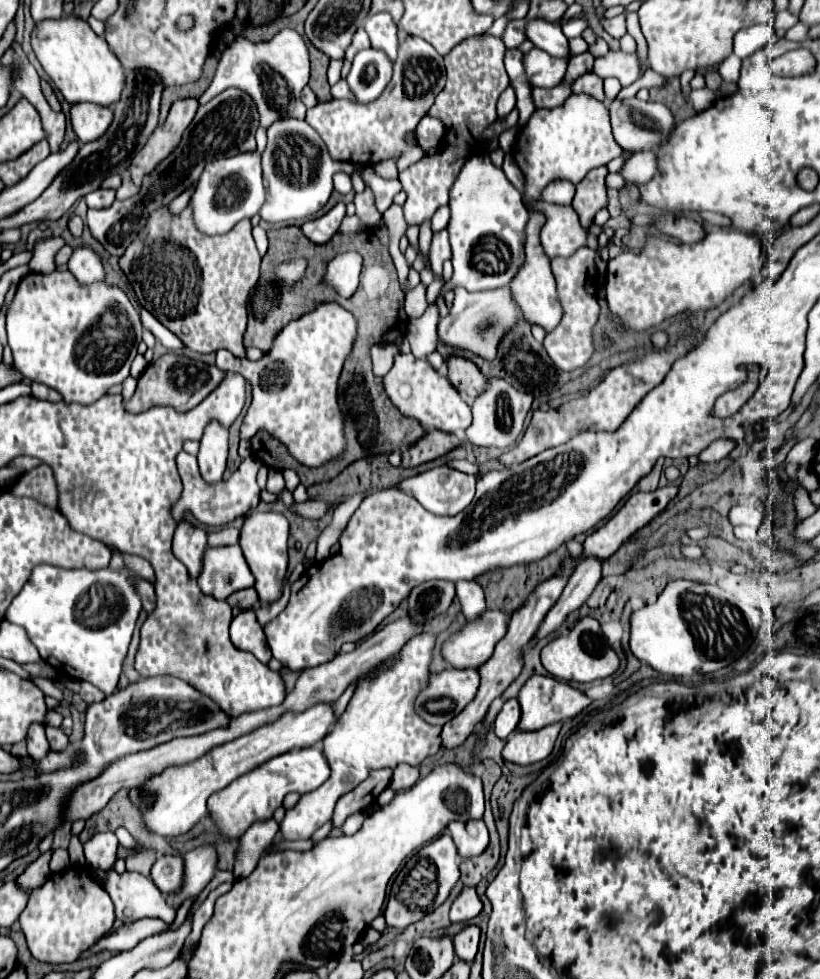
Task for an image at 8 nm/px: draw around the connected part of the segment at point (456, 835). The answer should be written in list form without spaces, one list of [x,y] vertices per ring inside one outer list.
[[[484,820],[452,822],[448,832],[462,858],[476,858],[488,848],[488,828]]]

